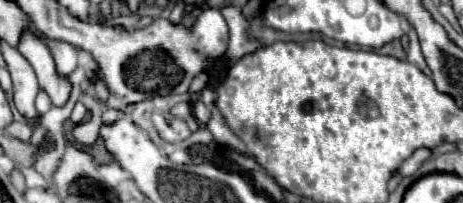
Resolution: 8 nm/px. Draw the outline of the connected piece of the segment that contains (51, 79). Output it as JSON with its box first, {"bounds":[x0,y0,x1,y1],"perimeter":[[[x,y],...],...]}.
{"bounds":[16,28,72,106],"perimeter":[[[30,28],[20,36],[20,42],[16,48],[32,64],[38,76],[40,90],[44,90],[50,96],[54,106],[64,106],[70,98],[72,84],[68,82],[68,76],[56,70],[56,62],[46,42],[38,34],[34,34],[34,28]]]}

